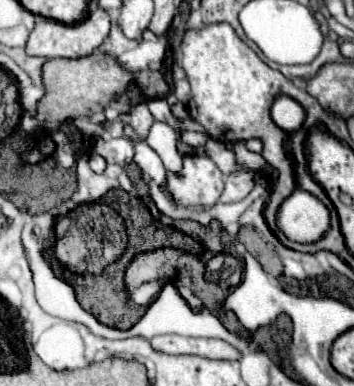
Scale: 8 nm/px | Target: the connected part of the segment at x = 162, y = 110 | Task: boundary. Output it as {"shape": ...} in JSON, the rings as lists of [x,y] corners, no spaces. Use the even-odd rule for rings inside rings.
{"shape":[[[158,98],[158,100],[150,100],[148,102],[148,110],[152,112],[154,120],[156,122],[164,122],[168,124],[172,130],[180,132],[182,130],[197,131],[207,134],[206,130],[198,122],[194,122],[192,118],[184,118],[184,120],[179,120],[170,112],[170,106],[166,104],[164,98]]]}

